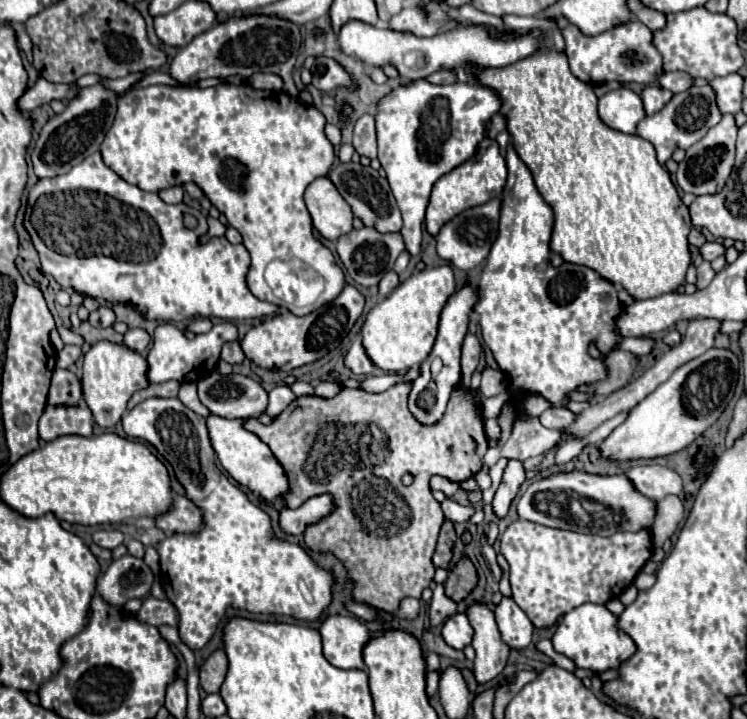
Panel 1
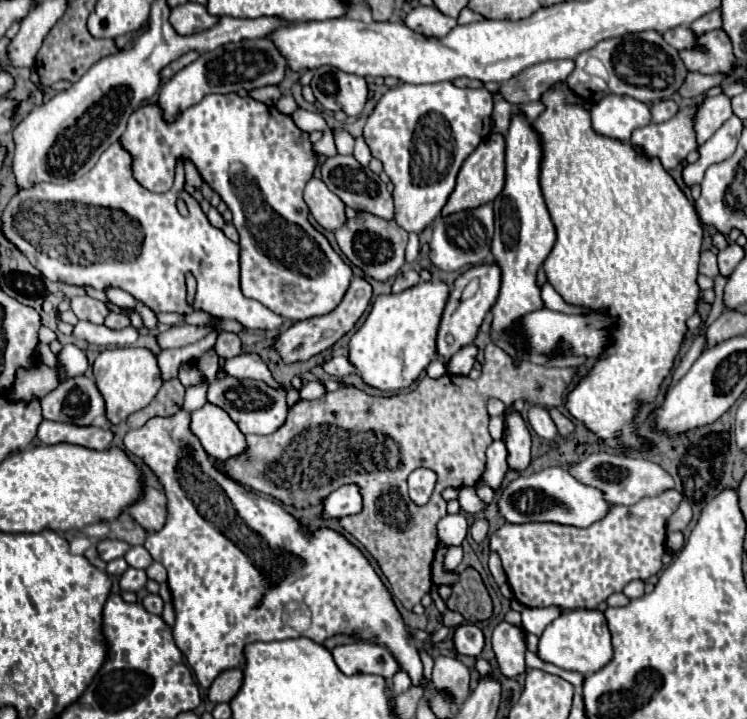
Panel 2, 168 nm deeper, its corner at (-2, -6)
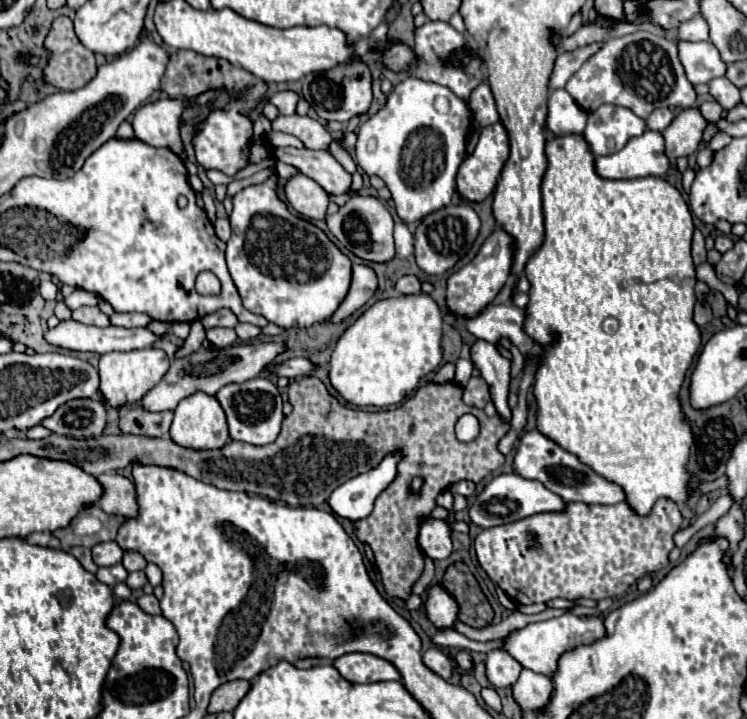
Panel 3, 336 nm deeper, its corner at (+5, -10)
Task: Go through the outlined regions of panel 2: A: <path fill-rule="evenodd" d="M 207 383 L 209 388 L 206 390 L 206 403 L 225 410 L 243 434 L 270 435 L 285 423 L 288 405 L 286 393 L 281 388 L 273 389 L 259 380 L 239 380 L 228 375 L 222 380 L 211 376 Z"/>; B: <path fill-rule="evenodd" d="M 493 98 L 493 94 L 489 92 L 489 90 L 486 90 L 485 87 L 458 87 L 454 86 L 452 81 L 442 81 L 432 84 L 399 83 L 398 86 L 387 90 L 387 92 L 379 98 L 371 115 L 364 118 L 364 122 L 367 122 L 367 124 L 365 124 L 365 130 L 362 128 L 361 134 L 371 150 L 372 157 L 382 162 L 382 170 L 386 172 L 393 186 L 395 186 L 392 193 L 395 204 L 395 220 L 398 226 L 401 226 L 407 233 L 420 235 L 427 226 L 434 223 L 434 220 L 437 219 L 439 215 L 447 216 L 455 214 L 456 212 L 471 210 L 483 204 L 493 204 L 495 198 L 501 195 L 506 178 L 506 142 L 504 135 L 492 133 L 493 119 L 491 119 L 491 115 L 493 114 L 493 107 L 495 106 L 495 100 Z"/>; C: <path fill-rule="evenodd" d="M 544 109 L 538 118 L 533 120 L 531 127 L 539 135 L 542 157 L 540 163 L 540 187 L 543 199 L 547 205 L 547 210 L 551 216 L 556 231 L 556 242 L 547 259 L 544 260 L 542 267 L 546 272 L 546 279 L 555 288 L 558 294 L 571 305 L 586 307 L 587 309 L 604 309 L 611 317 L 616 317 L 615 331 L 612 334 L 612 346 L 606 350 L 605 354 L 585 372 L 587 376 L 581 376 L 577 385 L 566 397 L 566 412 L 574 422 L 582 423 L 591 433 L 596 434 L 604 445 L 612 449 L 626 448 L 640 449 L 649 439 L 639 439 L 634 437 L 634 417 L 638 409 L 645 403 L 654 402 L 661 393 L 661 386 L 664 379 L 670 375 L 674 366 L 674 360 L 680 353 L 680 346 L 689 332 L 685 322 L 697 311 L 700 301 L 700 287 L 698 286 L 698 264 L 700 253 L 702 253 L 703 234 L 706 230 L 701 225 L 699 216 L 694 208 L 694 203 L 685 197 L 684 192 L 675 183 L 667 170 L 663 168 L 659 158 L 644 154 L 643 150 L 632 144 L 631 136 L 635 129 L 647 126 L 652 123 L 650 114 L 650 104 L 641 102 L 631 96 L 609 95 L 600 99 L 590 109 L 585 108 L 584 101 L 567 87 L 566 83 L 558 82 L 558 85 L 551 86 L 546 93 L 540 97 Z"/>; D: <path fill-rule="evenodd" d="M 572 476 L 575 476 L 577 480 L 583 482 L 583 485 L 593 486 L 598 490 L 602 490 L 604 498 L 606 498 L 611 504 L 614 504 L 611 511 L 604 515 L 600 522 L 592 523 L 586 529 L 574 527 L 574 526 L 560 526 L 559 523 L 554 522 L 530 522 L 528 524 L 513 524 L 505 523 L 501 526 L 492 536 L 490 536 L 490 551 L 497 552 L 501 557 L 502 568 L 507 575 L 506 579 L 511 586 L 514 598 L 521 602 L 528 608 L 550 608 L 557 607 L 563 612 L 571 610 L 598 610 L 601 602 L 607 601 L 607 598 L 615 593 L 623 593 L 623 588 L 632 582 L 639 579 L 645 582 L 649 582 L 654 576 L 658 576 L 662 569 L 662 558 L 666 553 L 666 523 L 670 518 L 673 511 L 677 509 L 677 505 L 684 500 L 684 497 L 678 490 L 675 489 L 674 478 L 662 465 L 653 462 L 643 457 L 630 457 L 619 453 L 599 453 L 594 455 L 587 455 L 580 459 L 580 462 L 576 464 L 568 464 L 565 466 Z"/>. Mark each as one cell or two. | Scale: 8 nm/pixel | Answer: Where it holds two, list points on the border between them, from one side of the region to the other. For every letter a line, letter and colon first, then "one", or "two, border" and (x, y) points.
A: one
B: two, border (492, 133), (486, 136), (462, 162), (455, 178), (454, 187), (442, 206), (440, 214)
C: two, border (590, 109), (591, 125), (598, 133), (614, 139), (629, 141)
D: two, border (674, 489), (664, 490), (653, 497), (645, 497), (630, 505), (614, 505)

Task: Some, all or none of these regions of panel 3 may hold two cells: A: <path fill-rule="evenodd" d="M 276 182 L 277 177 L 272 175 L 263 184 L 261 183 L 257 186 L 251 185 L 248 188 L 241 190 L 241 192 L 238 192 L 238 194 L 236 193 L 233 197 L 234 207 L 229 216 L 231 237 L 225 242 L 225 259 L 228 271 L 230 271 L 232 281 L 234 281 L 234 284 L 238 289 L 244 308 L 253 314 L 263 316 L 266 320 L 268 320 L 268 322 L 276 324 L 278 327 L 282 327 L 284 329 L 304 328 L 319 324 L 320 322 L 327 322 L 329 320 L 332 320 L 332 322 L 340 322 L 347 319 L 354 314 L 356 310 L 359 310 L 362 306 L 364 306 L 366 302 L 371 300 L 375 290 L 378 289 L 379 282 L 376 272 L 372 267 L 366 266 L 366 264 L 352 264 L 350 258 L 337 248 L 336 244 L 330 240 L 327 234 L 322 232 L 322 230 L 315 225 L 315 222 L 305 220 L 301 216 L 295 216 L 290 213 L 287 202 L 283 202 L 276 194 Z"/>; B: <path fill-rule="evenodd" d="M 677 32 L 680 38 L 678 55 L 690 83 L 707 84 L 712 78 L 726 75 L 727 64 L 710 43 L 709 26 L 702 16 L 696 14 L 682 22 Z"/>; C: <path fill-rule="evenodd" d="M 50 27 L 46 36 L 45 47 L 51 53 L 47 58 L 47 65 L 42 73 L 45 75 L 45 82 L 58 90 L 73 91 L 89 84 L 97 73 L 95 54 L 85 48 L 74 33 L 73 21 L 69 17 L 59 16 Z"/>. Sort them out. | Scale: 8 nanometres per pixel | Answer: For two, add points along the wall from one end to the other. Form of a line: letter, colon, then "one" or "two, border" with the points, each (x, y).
A: two, border (353, 264), (351, 266), (351, 277), (347, 294), (329, 319)
B: two, border (680, 40), (694, 41), (708, 41)
C: one

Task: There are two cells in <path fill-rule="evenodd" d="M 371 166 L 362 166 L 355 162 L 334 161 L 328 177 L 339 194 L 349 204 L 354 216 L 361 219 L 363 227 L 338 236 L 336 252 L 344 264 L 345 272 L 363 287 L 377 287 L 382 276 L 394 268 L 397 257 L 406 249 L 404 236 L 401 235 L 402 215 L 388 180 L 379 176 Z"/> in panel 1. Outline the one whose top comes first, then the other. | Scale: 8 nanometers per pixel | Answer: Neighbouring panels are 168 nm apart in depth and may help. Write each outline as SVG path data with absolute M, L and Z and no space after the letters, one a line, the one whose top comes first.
M334 161L329 169L328 177L337 188L339 194L349 204L354 216L361 219L364 226L376 228L379 232L398 232L402 227L402 215L395 197L389 187L388 180L379 176L379 172L371 166L362 166L355 162Z
M363 226L358 230L353 228L351 232L338 236L336 252L344 264L345 272L363 287L377 287L382 276L394 268L397 257L403 249L406 249L404 236L401 232L379 232L376 228Z

